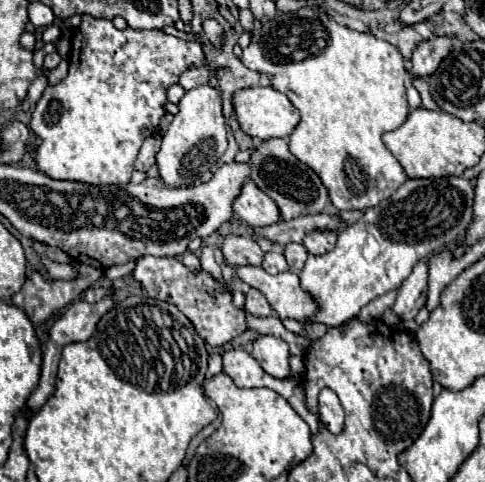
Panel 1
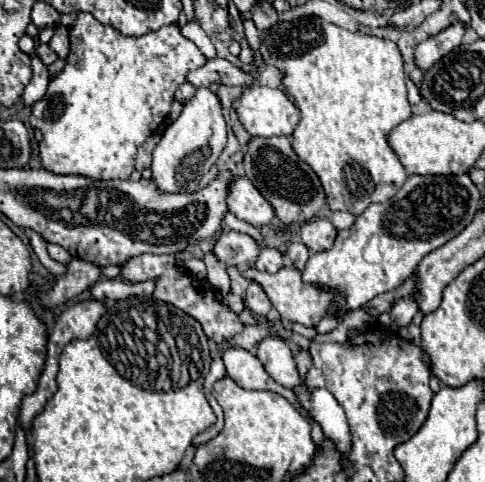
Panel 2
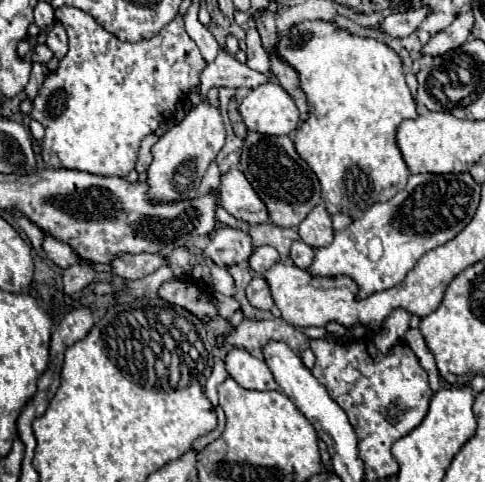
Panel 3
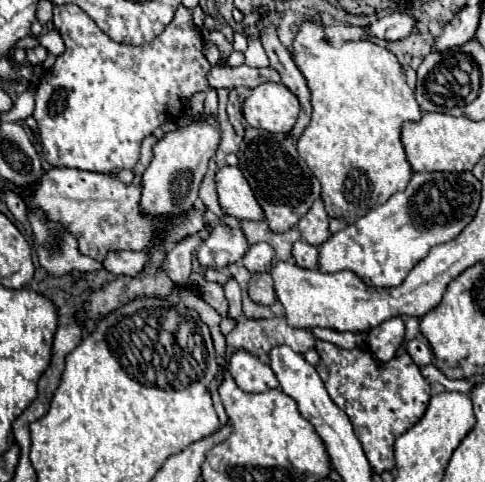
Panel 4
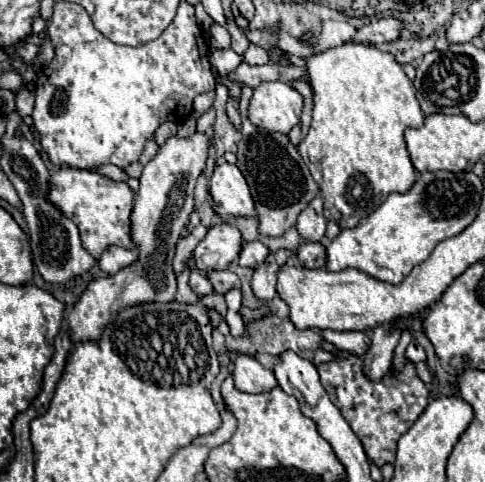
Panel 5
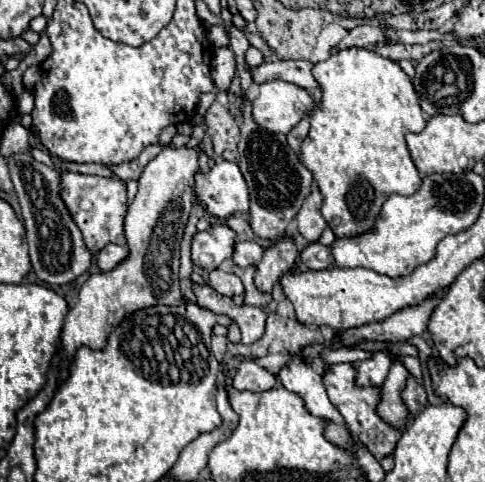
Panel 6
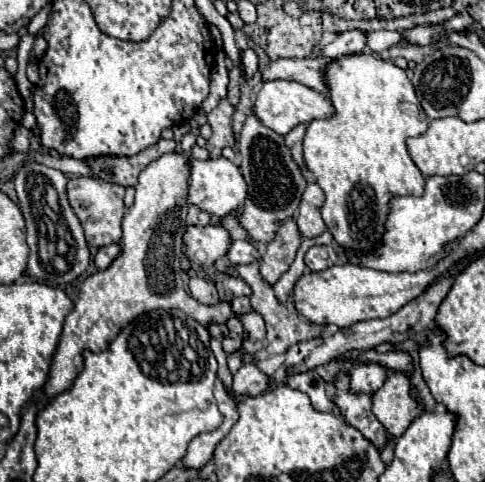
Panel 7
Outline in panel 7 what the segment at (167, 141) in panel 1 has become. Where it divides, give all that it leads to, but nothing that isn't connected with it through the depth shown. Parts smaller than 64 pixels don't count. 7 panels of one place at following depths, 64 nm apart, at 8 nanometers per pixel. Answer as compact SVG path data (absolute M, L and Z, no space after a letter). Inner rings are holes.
M168 152L158 160L150 162L138 178L134 204L128 208L122 220L122 252L120 256L102 272L88 276L82 282L78 302L66 316L64 330L52 360L50 378L44 386L42 402L48 404L50 398L64 392L68 384L76 378L82 364L82 350L102 352L112 342L112 336L132 322L138 314L162 308L162 310L184 310L188 316L196 318L200 324L224 324L232 316L230 304L204 306L184 292L180 254L182 254L182 234L186 232L188 214L188 184L190 184L190 162L192 154Z

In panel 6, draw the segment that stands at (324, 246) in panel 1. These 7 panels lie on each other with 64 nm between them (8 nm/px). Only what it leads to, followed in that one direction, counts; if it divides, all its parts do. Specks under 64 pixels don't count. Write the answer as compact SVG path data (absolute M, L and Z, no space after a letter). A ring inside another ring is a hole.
M314 188L296 216L296 228L308 242L318 242L324 228L328 226L320 212L320 206L322 206L322 194L318 188Z

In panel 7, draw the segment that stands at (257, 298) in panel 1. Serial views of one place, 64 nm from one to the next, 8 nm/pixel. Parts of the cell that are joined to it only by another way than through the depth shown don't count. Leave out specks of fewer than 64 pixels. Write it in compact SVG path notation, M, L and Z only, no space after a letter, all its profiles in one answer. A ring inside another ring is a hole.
M294 218L280 228L276 238L266 246L266 252L260 260L260 274L266 284L274 284L294 262L296 250L300 246L300 232Z

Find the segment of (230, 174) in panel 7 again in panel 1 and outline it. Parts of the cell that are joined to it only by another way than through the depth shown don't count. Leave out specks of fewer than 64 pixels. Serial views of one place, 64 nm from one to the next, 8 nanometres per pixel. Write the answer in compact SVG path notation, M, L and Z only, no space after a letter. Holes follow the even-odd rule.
M248 180L240 196L236 198L234 216L258 228L258 226L276 224L280 220L280 210L268 194L264 194L252 180Z

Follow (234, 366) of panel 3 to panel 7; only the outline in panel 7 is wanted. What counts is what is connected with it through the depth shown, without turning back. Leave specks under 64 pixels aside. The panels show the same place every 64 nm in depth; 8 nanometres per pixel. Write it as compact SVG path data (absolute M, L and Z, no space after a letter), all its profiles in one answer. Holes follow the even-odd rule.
M246 362L240 366L240 370L234 374L234 384L232 384L232 392L236 396L248 394L248 396L258 396L262 394L266 388L270 386L270 378L258 370L258 366L254 362Z

